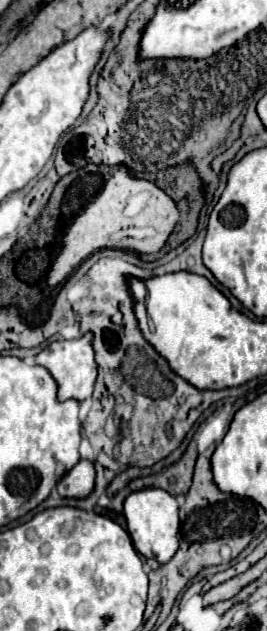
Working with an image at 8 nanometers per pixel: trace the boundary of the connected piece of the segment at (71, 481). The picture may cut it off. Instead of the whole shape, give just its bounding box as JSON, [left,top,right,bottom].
[56,460,96,498]

